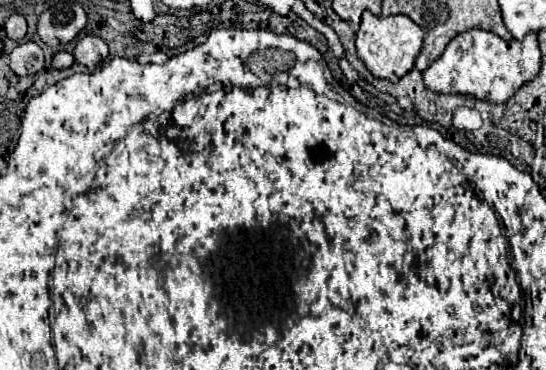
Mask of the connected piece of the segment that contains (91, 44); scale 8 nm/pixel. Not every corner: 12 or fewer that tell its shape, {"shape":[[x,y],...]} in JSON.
{"shape":[[85,34],[73,50],[75,62],[93,70],[109,54],[103,38]]}

